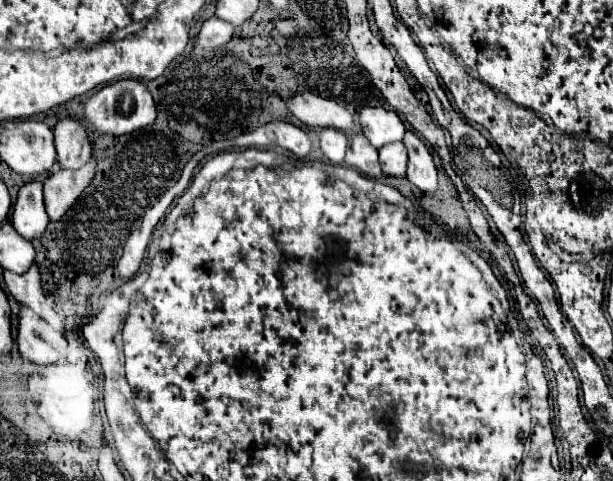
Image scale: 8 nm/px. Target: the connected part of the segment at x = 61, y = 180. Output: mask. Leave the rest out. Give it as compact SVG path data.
M91 157L89 165L85 165L85 167L77 169L77 171L59 169L43 181L45 207L47 207L47 215L51 221L57 221L67 213L67 209L85 191L89 181L93 181L95 171L97 171L97 163Z

